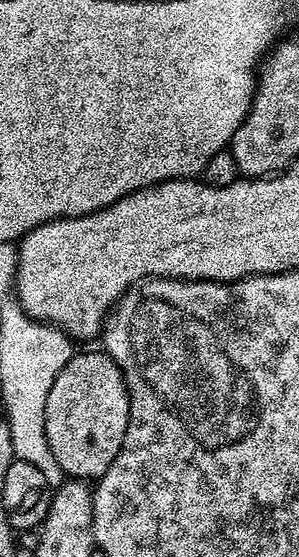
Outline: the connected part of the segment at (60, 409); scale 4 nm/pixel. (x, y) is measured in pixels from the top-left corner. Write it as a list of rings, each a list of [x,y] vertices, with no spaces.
[[[78,351],[48,391],[44,435],[48,435],[48,447],[67,478],[97,479],[112,467],[112,459],[124,443],[129,418],[130,393],[117,363],[104,351]]]

